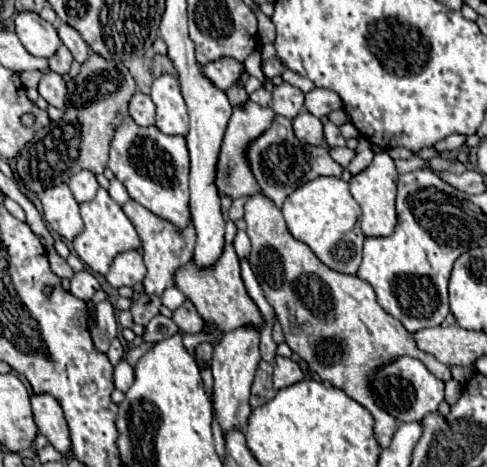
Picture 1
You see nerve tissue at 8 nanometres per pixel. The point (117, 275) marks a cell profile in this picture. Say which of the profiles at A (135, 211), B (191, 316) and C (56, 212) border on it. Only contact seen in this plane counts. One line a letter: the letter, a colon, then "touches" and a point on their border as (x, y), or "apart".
A: touches (145, 267)
B: apart
C: apart

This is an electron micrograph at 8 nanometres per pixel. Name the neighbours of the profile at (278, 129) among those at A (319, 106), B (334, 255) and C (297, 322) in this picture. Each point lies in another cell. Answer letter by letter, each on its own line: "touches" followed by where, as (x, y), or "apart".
A: apart
B: touches (310, 181)
C: touches (270, 200)

